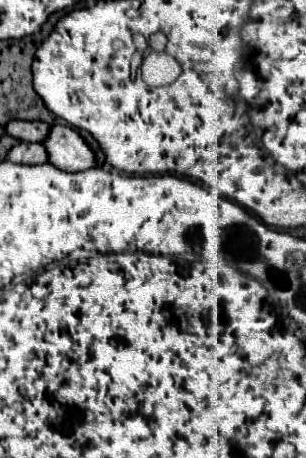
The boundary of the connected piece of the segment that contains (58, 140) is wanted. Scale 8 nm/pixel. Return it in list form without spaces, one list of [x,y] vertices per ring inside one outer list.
[[[53,125],[43,141],[49,163],[61,171],[85,171],[95,167],[95,155],[83,137],[67,125]]]

